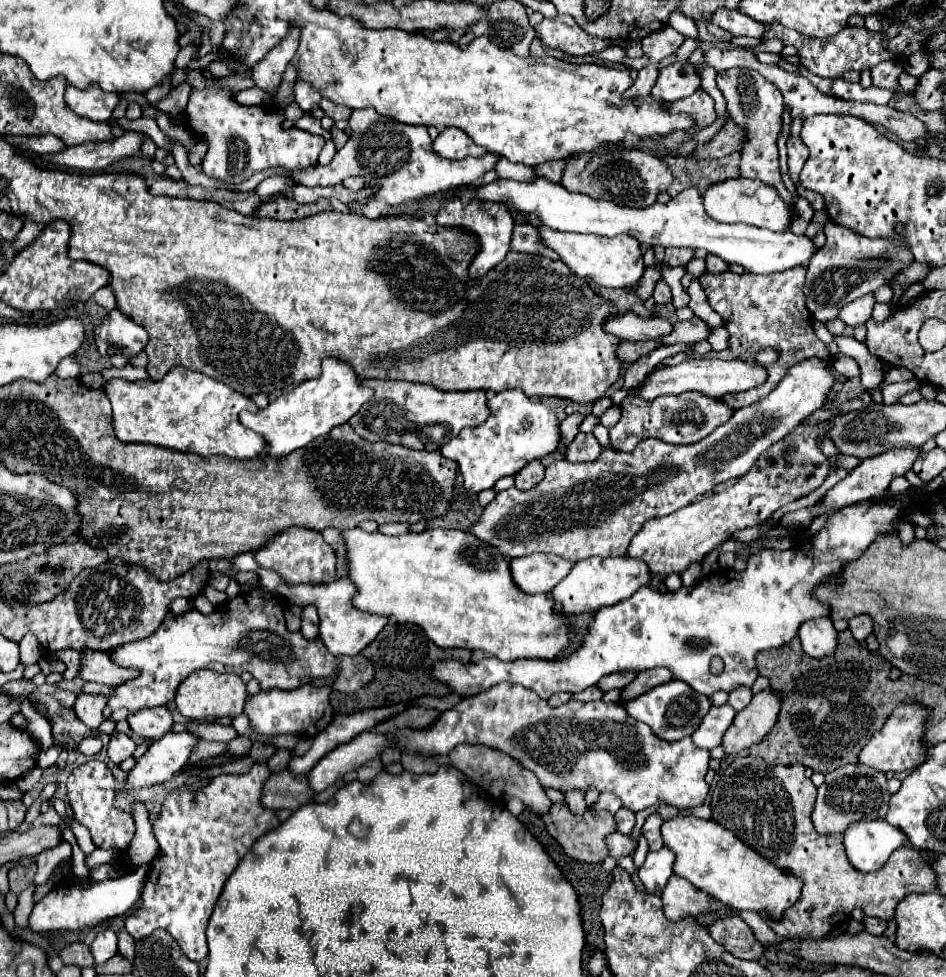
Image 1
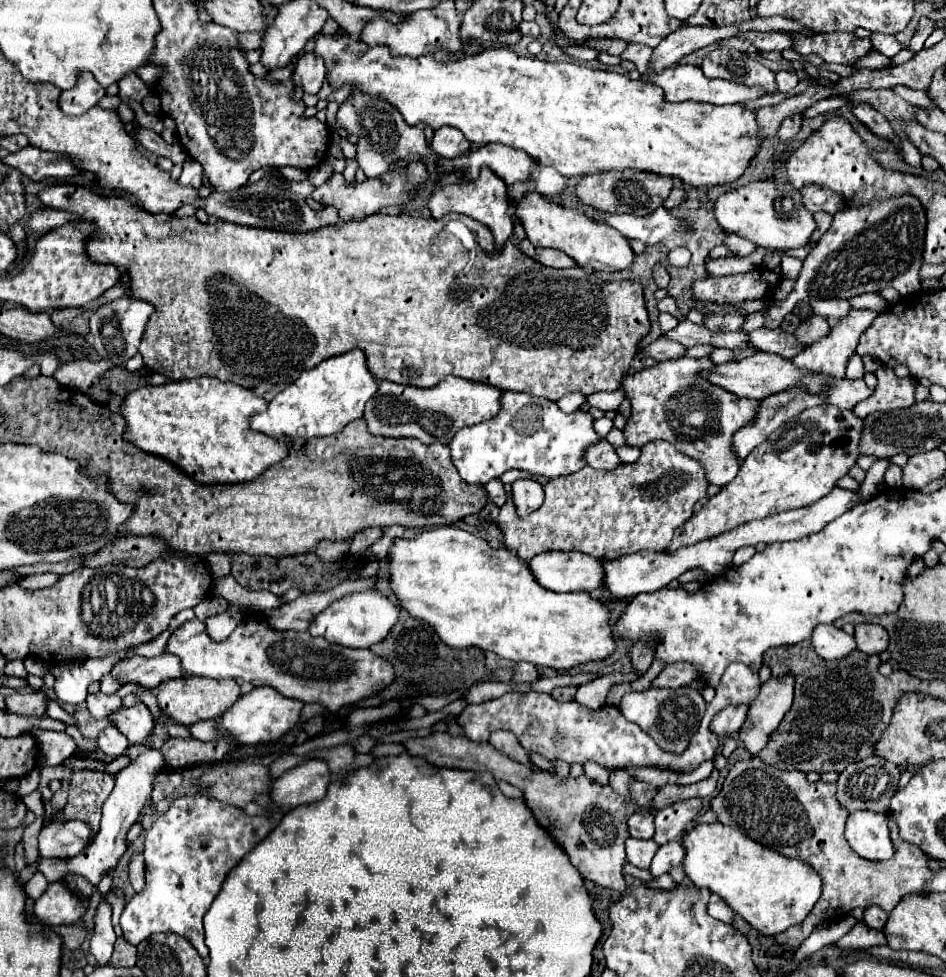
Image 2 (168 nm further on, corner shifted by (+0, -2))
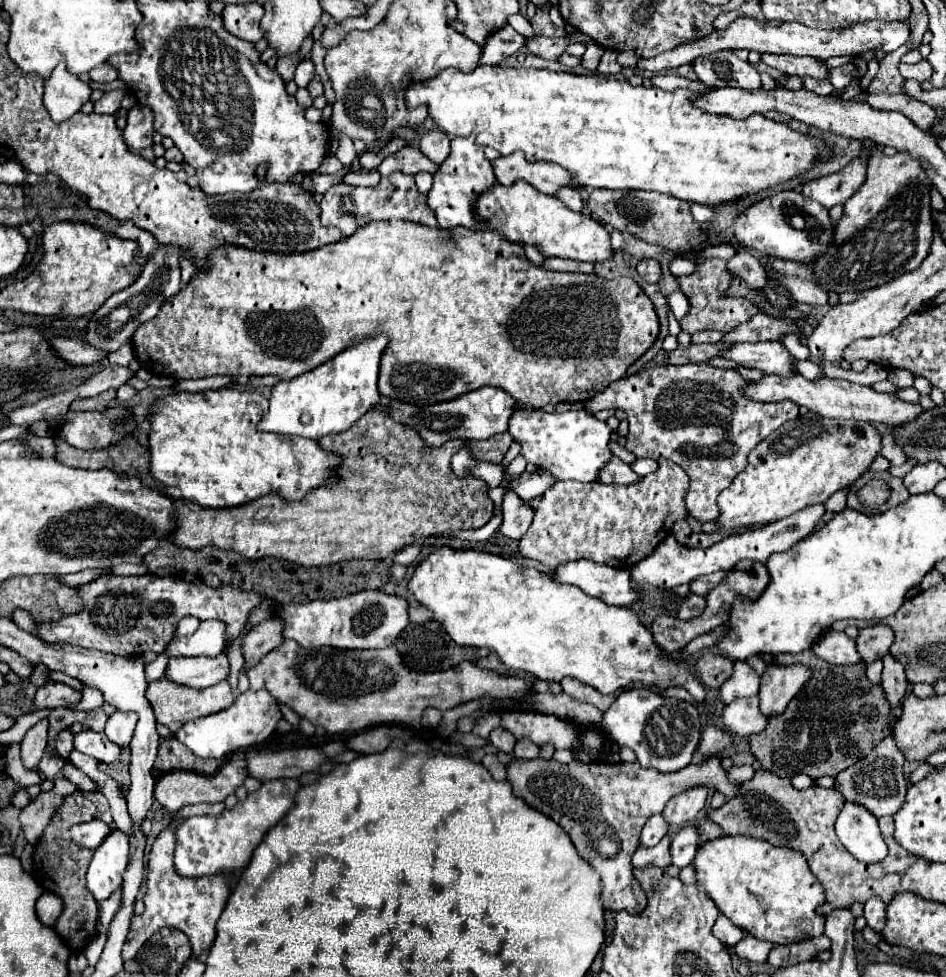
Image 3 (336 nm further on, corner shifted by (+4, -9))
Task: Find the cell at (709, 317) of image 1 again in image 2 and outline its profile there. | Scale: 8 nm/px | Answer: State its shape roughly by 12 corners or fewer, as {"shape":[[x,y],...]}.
{"shape":[[758,328],[750,342],[762,352],[794,358],[804,346],[782,328]]}

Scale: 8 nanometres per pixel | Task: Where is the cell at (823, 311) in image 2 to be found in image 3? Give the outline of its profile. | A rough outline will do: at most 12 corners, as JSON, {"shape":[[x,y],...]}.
{"shape":[[768,271],[798,303],[828,307],[828,293],[814,281]]}

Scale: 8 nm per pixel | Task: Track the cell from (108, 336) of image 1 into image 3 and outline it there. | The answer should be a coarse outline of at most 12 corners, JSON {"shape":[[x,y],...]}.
{"shape":[[178,247],[92,315],[86,341],[114,353],[180,291]]}

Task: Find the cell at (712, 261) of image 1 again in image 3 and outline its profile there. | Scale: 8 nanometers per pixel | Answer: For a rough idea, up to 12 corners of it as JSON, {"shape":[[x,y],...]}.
{"shape":[[683,257],[670,262],[670,271],[676,276],[696,270],[691,260]]}

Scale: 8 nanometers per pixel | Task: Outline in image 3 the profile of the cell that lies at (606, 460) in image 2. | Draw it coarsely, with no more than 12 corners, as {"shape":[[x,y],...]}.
{"shape":[[612,457],[600,483],[630,485],[640,477],[618,457]]}

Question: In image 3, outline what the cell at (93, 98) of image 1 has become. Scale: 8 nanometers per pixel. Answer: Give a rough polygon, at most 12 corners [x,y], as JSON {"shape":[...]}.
{"shape":[[62,63],[44,83],[44,107],[56,123],[90,101],[90,85]]}

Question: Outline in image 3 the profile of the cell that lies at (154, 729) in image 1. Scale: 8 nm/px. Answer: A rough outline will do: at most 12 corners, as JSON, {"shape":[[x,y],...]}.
{"shape":[[136,713],[108,717],[108,739],[120,747],[132,741]]}

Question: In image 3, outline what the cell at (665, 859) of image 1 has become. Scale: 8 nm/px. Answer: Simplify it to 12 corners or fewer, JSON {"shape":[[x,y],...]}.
{"shape":[[682,827],[672,839],[672,865],[686,867],[698,849],[696,827]]}

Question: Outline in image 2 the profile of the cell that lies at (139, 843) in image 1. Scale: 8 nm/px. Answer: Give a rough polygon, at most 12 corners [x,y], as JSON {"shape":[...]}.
{"shape":[[144,858],[130,862],[130,882],[136,892],[144,890]]}

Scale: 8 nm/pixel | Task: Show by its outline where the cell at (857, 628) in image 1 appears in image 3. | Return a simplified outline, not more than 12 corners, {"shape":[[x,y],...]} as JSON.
{"shape":[[878,623],[856,639],[864,663],[888,653],[892,629]]}

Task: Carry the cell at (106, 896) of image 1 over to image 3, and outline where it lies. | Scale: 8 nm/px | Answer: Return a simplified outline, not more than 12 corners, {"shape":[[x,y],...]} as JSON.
{"shape":[[44,891],[36,903],[38,919],[54,927],[62,899]]}

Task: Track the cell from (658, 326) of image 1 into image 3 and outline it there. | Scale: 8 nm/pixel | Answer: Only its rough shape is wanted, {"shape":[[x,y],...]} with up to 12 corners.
{"shape":[[778,341],[732,343],[726,359],[790,377],[792,355]]}

